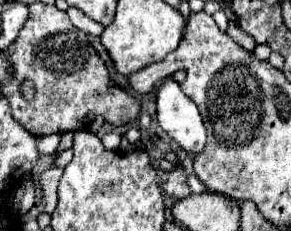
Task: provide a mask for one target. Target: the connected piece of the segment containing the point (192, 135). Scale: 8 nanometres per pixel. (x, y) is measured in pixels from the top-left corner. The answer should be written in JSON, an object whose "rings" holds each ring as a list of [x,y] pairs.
{"rings":[[[167,78],[159,86],[157,120],[159,120],[159,126],[191,158],[203,152],[203,146],[207,140],[203,118],[195,102],[181,92],[181,86],[173,78]]]}

